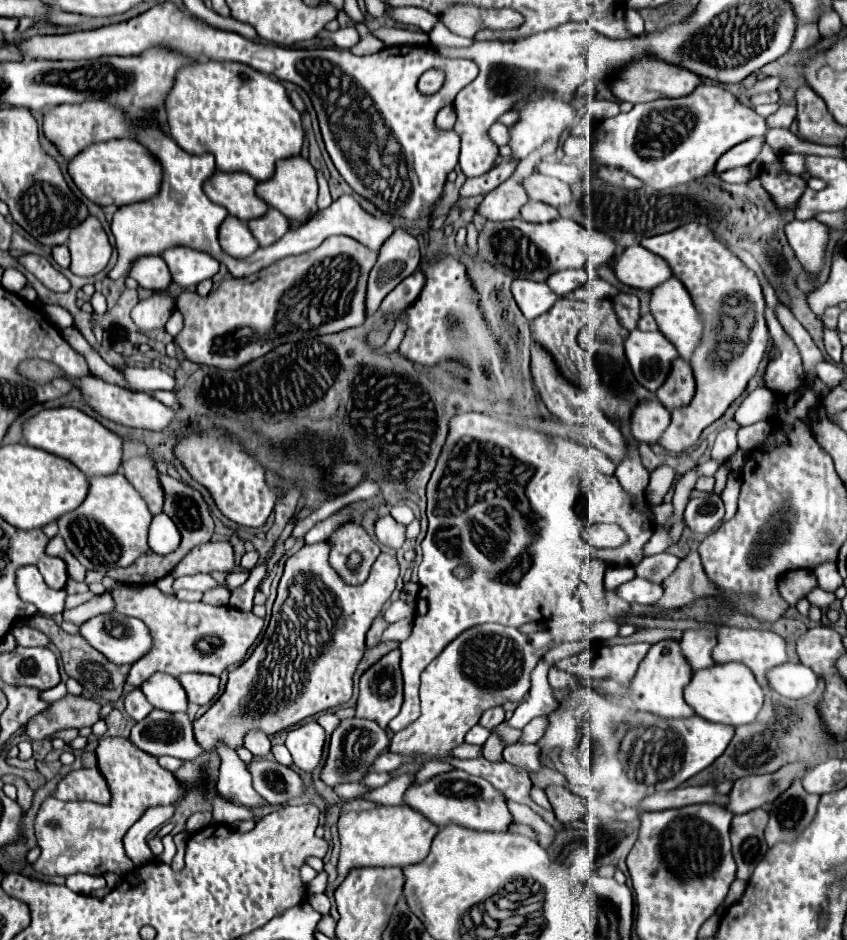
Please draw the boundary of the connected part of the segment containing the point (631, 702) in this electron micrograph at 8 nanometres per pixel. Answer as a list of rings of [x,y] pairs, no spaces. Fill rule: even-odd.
[[[666,640],[654,644],[644,660],[640,662],[640,668],[632,680],[630,698],[610,698],[612,702],[632,708],[632,710],[644,710],[652,712],[662,718],[682,718],[682,716],[694,716],[694,710],[684,702],[682,690],[692,680],[692,668],[688,666],[688,660],[684,658],[680,644],[676,640]]]

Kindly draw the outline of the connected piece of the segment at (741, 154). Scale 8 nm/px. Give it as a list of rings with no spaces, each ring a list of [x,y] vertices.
[[[752,138],[752,140],[746,140],[742,144],[738,144],[736,148],[730,148],[728,152],[724,152],[724,156],[720,156],[720,160],[714,166],[714,172],[720,174],[728,168],[750,164],[758,156],[762,142],[764,142],[764,138]]]

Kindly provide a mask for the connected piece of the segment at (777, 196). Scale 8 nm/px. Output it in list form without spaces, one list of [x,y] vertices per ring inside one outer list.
[[[780,162],[762,166],[758,178],[778,210],[792,210],[808,186],[802,176],[788,174]]]

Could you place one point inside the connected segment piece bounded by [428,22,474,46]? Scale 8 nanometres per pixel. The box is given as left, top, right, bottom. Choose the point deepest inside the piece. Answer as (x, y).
(440, 36)

